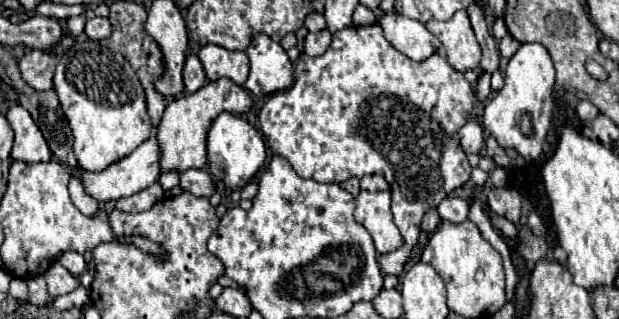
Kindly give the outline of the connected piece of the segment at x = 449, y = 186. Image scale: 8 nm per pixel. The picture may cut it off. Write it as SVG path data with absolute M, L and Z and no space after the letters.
M363 25L363 27L347 27L347 29L341 29L337 33L333 33L333 41L331 45L327 47L327 51L319 57L311 57L311 55L301 55L295 63L295 81L289 89L285 91L279 91L275 95L271 95L271 99L263 105L261 113L259 113L259 125L261 125L261 131L263 135L267 137L269 141L269 147L275 155L281 155L285 157L295 173L303 179L313 179L317 183L343 183L345 179L349 177L362 178L364 175L381 175L385 177L385 181L389 181L391 185L391 211L393 211L393 221L395 225L399 227L401 231L401 237L403 237L403 245L391 253L383 253L379 255L379 265L381 265L381 271L383 275L395 275L399 277L403 271L405 271L405 263L411 255L411 249L413 245L417 245L417 237L421 233L421 219L423 215L429 211L429 209L435 209L451 191L459 189L463 183L469 181L469 175L471 175L471 165L467 161L467 155L463 153L461 145L459 145L459 135L457 131L467 123L467 119L471 117L471 109L473 109L473 89L471 85L465 81L463 73L455 71L447 59L443 55L433 55L429 57L425 63L413 63L413 59L405 57L403 53L399 53L395 47L391 47L391 43L385 39L383 35L383 29L379 25Z

